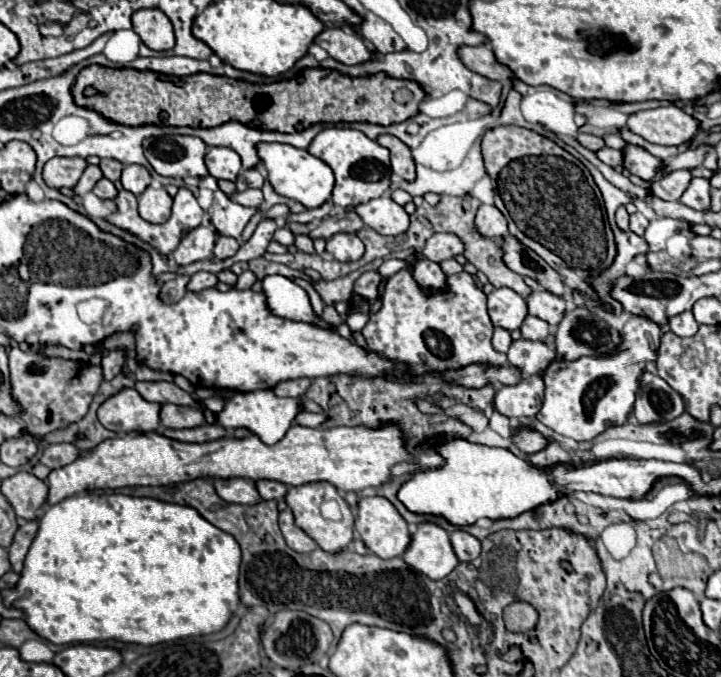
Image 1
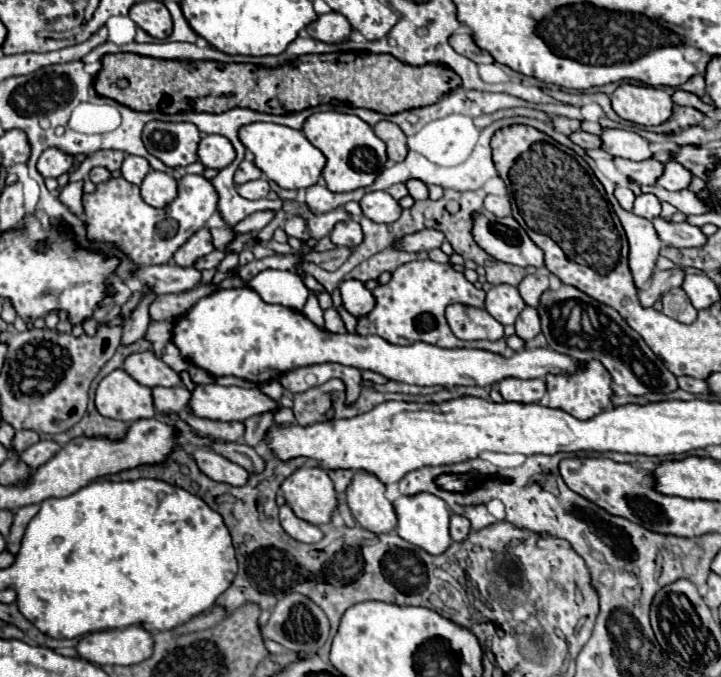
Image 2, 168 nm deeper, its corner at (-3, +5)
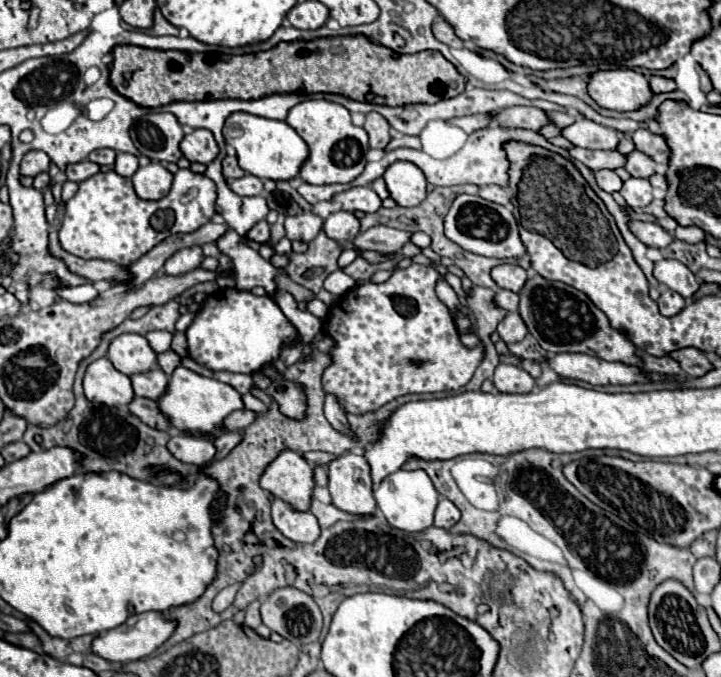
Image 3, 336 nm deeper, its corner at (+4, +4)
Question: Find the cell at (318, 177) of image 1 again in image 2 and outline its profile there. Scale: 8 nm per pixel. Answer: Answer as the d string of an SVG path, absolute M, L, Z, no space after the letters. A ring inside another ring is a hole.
M252 122L240 128L240 142L254 154L254 166L262 170L268 180L274 180L280 188L308 188L320 180L322 168L326 164L324 154L308 142L300 130L292 130L282 124L272 122Z

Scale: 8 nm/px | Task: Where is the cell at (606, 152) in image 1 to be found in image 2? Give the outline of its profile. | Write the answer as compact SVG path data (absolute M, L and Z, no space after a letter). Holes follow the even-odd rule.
M582 130L572 132L568 138L570 138L574 144L578 144L580 148L584 148L584 150L590 150L590 148L600 148L600 138L598 138L598 136L594 136L594 134L582 132Z

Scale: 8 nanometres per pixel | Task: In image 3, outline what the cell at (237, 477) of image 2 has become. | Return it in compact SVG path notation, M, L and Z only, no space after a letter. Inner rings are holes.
M173 435L167 443L169 451L183 463L191 465L207 465L215 459L215 445L209 439L197 439L189 435Z

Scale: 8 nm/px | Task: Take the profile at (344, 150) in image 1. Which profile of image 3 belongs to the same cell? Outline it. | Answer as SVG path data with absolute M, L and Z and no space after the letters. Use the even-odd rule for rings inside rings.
M303 101L293 107L287 115L287 123L299 133L299 137L309 145L309 159L303 163L299 177L311 185L333 185L351 183L357 179L365 165L365 153L369 151L367 133L363 127L351 123L351 115L345 107L331 101Z

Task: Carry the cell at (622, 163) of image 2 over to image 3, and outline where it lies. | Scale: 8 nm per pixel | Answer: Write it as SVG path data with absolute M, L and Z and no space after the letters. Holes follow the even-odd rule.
M573 147L569 153L571 153L571 157L579 159L593 171L599 171L599 169L615 171L619 167L625 167L625 163L627 163L627 157L619 151L585 151L585 149Z

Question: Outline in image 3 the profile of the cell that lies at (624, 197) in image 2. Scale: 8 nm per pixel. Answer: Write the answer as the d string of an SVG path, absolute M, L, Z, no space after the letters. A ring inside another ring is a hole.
M595 171L595 179L597 179L597 185L607 191L607 193L615 193L615 191L621 191L623 187L623 181L619 179L619 175L615 171Z

